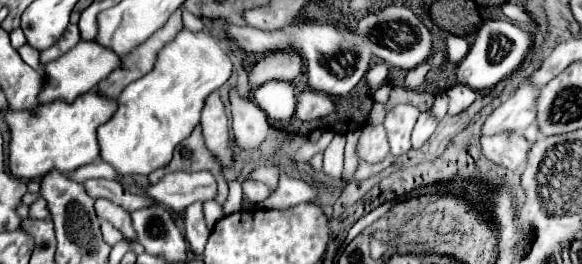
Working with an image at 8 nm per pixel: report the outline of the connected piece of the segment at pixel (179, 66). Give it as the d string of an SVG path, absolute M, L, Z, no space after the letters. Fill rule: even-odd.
M183 29L171 43L167 43L159 51L153 71L123 89L123 93L117 97L117 113L97 129L101 159L111 163L119 175L149 175L151 171L165 167L171 161L177 143L181 143L199 123L205 99L231 77L233 51L229 43L229 39L219 39L207 31L195 33L189 29Z

